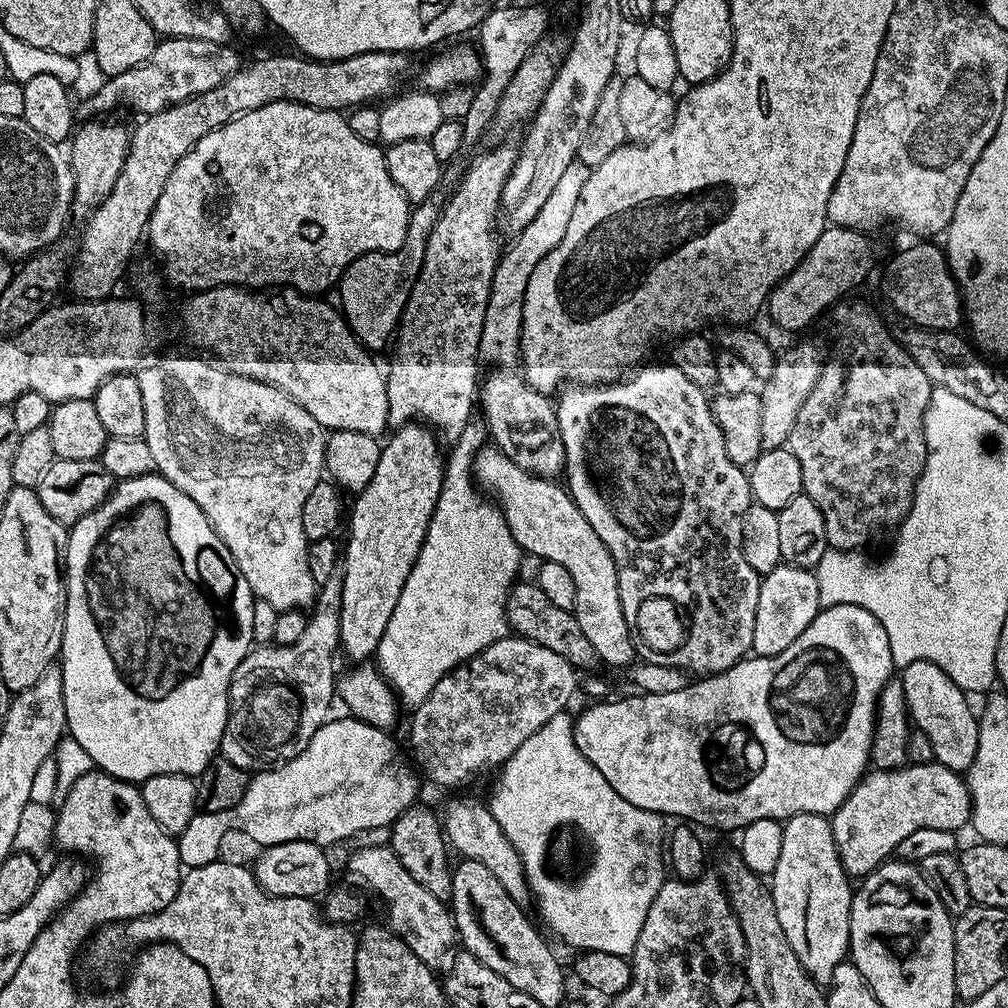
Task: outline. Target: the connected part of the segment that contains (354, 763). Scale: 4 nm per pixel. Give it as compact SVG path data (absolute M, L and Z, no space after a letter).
M345 717L329 719L315 731L314 737L310 738L305 750L293 759L275 768L255 773L249 779L241 801L230 810L197 811L176 840L181 865L185 869L197 868L217 860L220 840L231 830L247 833L261 848L298 840L330 848L330 845L360 832L382 827L385 829L407 808L413 807L420 790L419 775L407 755L400 752L390 736L392 734L356 717Z

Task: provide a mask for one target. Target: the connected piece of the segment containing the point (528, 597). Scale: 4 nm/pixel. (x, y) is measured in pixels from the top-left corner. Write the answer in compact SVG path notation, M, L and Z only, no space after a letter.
M517 582L512 585L506 602L506 618L509 629L515 635L533 640L538 646L546 646L546 650L554 650L554 654L562 654L562 658L578 662L581 669L592 670L595 669L592 668L595 664L601 663L600 655L594 650L594 645L586 639L582 626L578 626L576 613L554 606L554 602L550 602L550 598L546 598L546 594L542 594L542 590L534 582L528 584Z

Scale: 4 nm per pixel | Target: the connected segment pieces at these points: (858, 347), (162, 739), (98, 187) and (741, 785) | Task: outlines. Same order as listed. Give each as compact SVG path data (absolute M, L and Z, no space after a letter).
M851 300L835 305L836 324L840 327L841 336L840 345L836 348L836 357L833 360L831 357L821 367L818 382L814 386L814 390L810 390L810 398L806 398L806 402L802 402L802 410L798 410L798 418L794 418L794 430L790 430L790 438L786 447L794 454L794 458L798 458L798 466L802 470L802 482L804 483L803 495L810 497L814 506L818 506L818 510L822 510L822 522L826 522L828 547L860 550L865 547L863 544L870 543L883 528L895 529L908 517L916 483L926 466L928 451L924 437L924 415L934 385L930 382L930 378L926 378L925 372L918 367L918 362L914 362L914 358L910 358L910 354L904 349L904 345L900 343L899 339L888 333L887 326L866 305Z
M130 478L126 482L117 483L113 487L112 493L108 495L108 499L102 502L102 506L98 506L93 512L86 514L77 524L71 525L70 531L66 536L66 547L62 552L62 571L64 574L64 633L62 634L62 642L60 643L58 667L62 674L62 694L64 695L64 705L66 706L66 732L67 735L75 738L78 746L82 746L82 750L86 750L86 754L90 754L93 765L99 771L106 772L108 775L119 780L129 782L143 782L154 778L158 774L182 774L183 776L195 778L203 774L206 766L210 766L213 760L217 759L220 743L222 742L222 734L226 730L226 722L228 721L228 687L232 681L234 670L238 670L238 666L248 656L254 644L252 638L252 631L254 630L254 597L250 590L250 582L246 582L246 578L242 578L242 574L238 570L238 566L234 562L230 550L226 550L226 546L218 538L218 534L210 526L206 514L202 514L202 510L198 510L195 502L186 494L182 494L182 490L178 490L178 486L167 482L159 482L160 484L148 483L152 482L142 482L141 478Z
M104 118L99 122L84 122L75 129L71 137L72 152L70 148L70 159L72 162L72 173L74 174L74 198L72 199L73 221L87 221L96 208L110 194L114 188L114 182L118 180L118 174L122 172L122 166L128 153L128 141L130 139L129 125L119 124L116 120Z
M716 720L716 724L704 724L704 728L684 728L684 736L692 736L688 744L700 744L704 780L708 780L716 792L724 792L724 796L744 792L744 788L764 772L764 764L768 764L768 748L764 748L764 740L756 736L756 728L752 728L748 720Z

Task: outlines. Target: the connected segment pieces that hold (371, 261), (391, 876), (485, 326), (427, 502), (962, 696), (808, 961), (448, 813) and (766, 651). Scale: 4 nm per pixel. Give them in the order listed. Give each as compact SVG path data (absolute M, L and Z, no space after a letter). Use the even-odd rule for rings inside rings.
M460 153L446 164L440 186L436 187L428 198L413 205L408 215L406 238L397 251L368 252L355 259L342 274L338 289L341 294L343 315L357 339L369 351L378 352L378 349L385 346L387 340L389 343L397 331L400 315L409 300L410 290L413 289L418 274L421 273L430 233L444 212L450 191L459 185L464 173L467 172L468 158L466 157L465 153Z
M391 847L384 848L360 848L352 856L348 868L356 876L361 876L368 883L367 891L373 897L381 896L388 903L388 920L387 927L391 928L422 962L429 966L435 965L435 960L440 960L444 955L449 955L448 947L457 943L456 923L452 917L449 905L445 901L434 898L430 890L422 890L414 878L398 862L398 858L393 854ZM448 952L448 953L447 953Z
M580 160L570 162L562 179L554 186L550 198L546 198L542 210L534 214L534 222L526 226L515 237L512 249L505 251L496 265L496 273L490 286L490 298L486 306L486 322L482 322L482 342L480 354L485 361L494 364L497 369L508 370L512 363L520 360L520 331L522 330L522 306L526 294L526 282L530 282L530 274L534 274L534 266L566 238L566 225L574 214L574 206L578 206L578 198L582 198L582 186L586 186L586 178L590 178L592 169Z
M413 422L403 424L391 434L393 436L389 438L388 445L386 442L381 447L381 457L378 458L374 476L353 499L356 501L352 506L350 504L350 515L346 520L348 545L345 543L342 548L344 577L339 647L352 662L364 662L375 657L376 647L382 642L382 634L386 634L386 622L390 622L390 614L394 614L394 606L398 606L398 594L402 594L402 586L406 586L406 578L410 578L410 570L414 570L414 562L422 550L428 523L434 514L434 506L444 481L446 456L443 451L440 453L441 441L433 429Z
M920 659L901 669L900 681L906 693L909 719L915 729L930 739L933 759L952 772L967 773L978 752L979 717L971 708L967 693L940 666Z
M798 814L783 821L783 826L782 855L778 857L778 866L774 866L770 877L774 910L778 914L778 922L782 922L786 942L790 942L790 946L794 946L794 954L798 954L798 962L802 962L802 966L813 980L828 982L831 981L836 967L845 963L850 952L848 915L852 909L854 888L853 885L848 885L850 877L840 861L832 833L832 821L829 817L818 814Z
M456 796L453 800L448 800L444 804L444 814L442 812L442 827L453 853L461 852L461 857L469 860L480 860L482 866L487 866L496 877L498 882L502 882L502 887L506 889L506 894L514 898L521 906L527 905L530 900L530 889L528 880L524 876L522 858L518 850L506 838L502 826L494 818L491 807L487 803L482 804L478 800L467 800L464 796Z
M781 562L762 576L758 590L758 614L754 614L754 638L752 652L758 656L782 654L820 612L818 602L818 578L810 568L799 568Z

